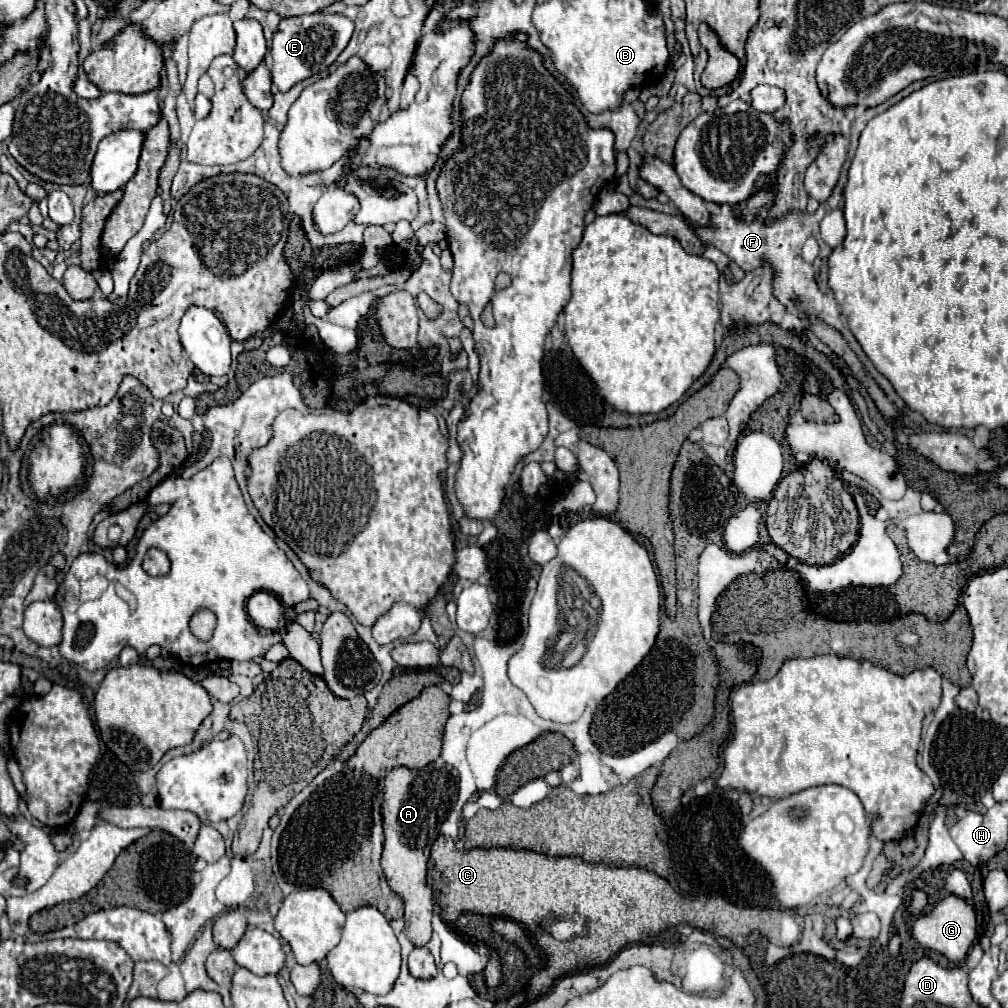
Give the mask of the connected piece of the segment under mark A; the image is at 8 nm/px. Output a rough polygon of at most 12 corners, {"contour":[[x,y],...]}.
{"contour":[[442,759],[386,775],[382,870],[432,937],[430,847],[458,797]]}

